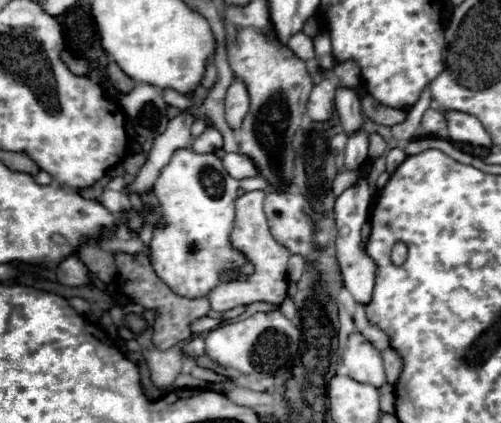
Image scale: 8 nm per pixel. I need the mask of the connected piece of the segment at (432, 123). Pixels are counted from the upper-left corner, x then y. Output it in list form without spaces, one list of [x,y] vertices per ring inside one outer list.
[[[428,109],[428,111],[424,113],[424,119],[422,119],[422,129],[424,129],[428,135],[444,133],[444,129],[446,129],[446,119],[444,119],[442,111],[438,111],[438,109]]]

